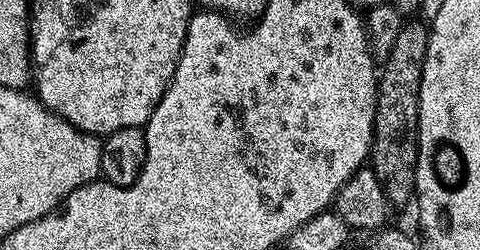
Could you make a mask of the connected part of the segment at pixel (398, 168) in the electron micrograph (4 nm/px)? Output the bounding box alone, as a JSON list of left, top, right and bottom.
[368,19,429,205]

